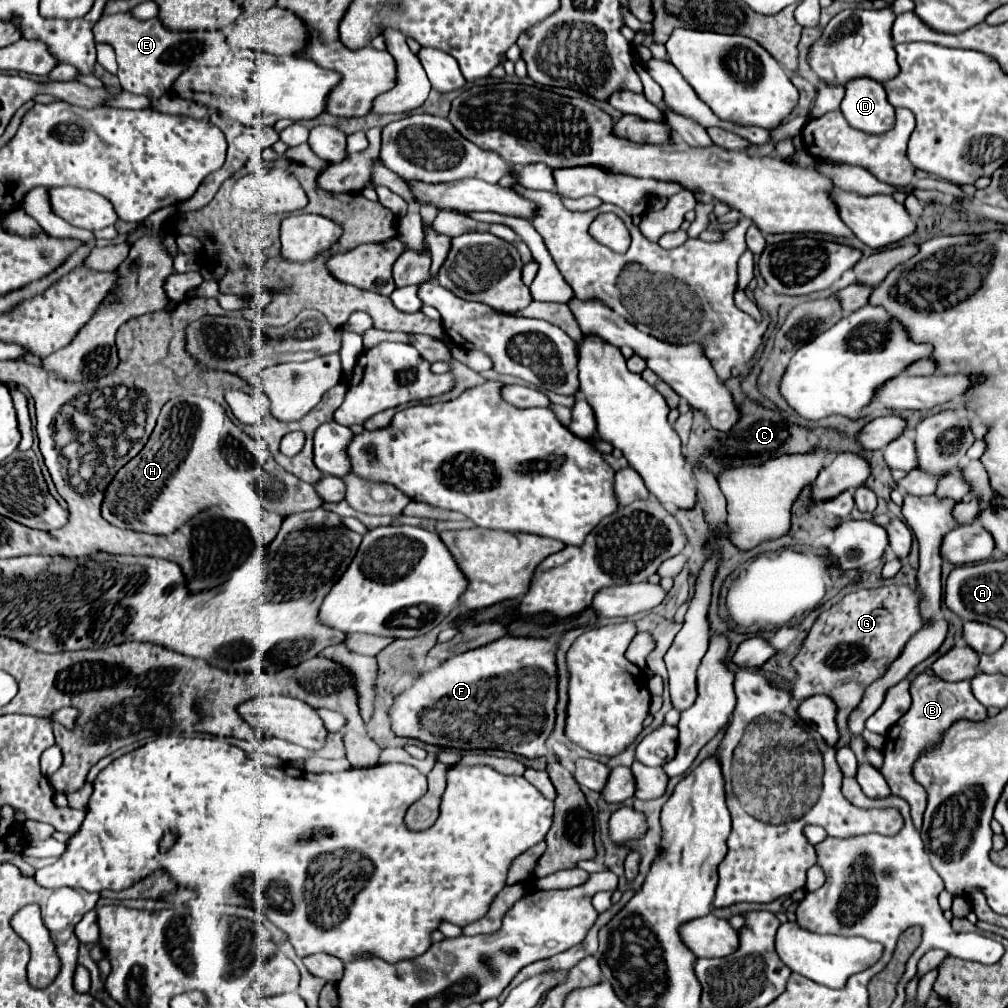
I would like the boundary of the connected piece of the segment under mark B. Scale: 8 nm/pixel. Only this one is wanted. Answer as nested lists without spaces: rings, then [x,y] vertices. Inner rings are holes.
[[[920,674],[912,681],[912,706],[910,710],[892,726],[892,730],[886,734],[886,744],[884,744],[884,766],[882,766],[882,774],[892,790],[892,794],[904,798],[910,804],[910,812],[912,812],[912,822],[914,826],[920,830],[922,826],[922,814],[926,808],[926,790],[922,788],[922,784],[918,784],[912,776],[912,768],[914,762],[926,752],[932,750],[936,744],[940,744],[942,734],[960,719],[967,719],[970,722],[980,722],[984,720],[986,708],[974,698],[972,690],[970,690],[970,682],[944,682],[935,675]]]

